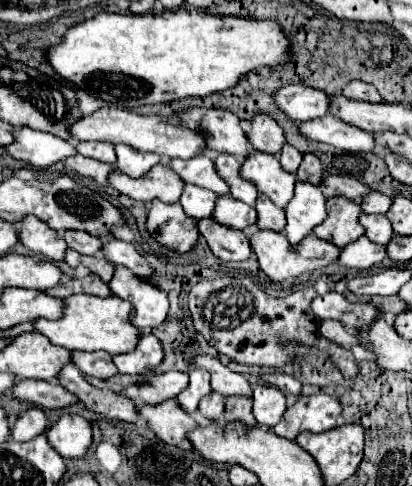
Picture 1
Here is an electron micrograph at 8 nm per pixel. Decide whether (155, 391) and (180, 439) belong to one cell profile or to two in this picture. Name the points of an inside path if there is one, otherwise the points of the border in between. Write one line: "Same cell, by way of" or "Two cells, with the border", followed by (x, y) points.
Two cells, with the border (141, 405), (160, 404), (160, 402), (164, 402), (164, 400), (169, 400), (170, 398), (177, 398)

